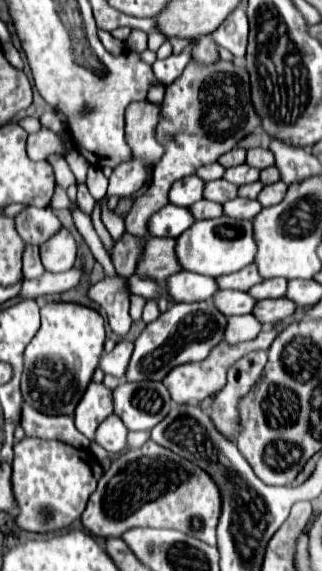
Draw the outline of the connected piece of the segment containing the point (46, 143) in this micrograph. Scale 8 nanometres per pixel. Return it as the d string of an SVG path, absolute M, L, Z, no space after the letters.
M43 127L39 133L29 135L29 139L27 139L27 157L31 161L43 161L51 153L61 153L61 141L53 131Z

